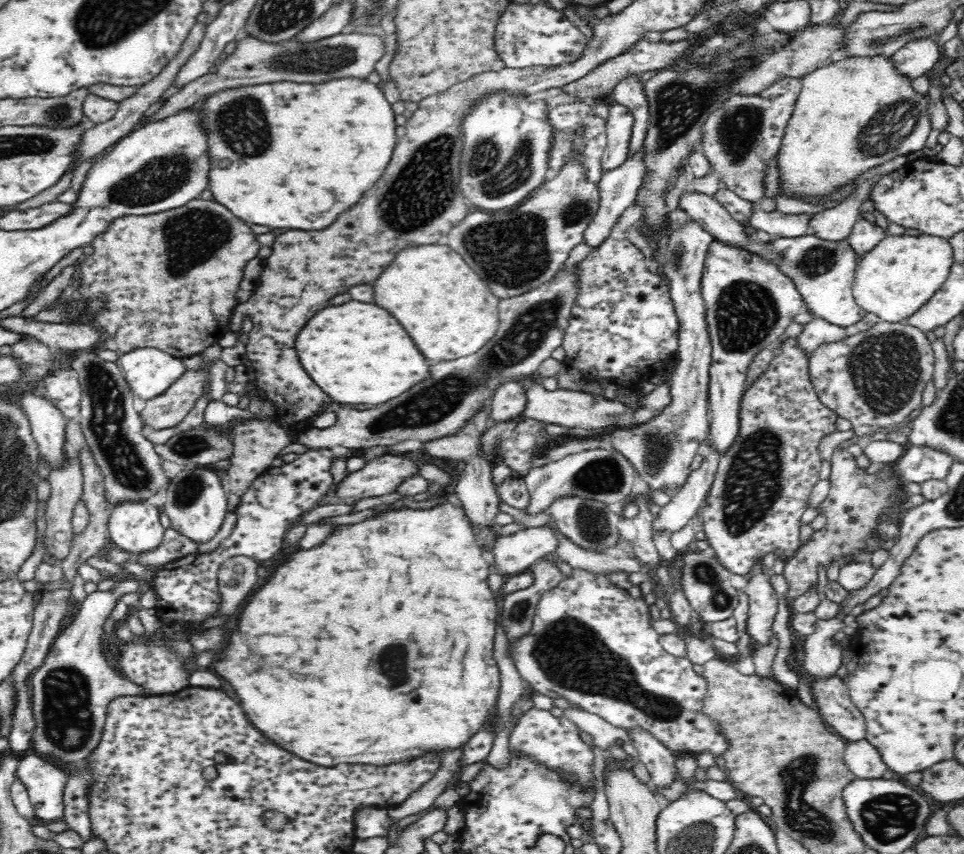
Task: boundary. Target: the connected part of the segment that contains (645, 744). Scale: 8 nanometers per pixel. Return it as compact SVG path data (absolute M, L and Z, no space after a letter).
M634 729L628 733L638 751L638 760L645 764L650 774L649 787L654 792L667 789L678 779L676 754L642 729Z

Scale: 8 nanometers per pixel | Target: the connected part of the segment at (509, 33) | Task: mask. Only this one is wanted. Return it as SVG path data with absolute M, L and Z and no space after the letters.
M510 1L502 11L494 32L495 50L504 67L529 69L532 67L555 67L576 62L588 46L586 35L568 17L544 1L540 4Z

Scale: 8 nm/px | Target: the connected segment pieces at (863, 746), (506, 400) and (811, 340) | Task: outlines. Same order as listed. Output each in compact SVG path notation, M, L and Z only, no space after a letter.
M865 738L848 742L844 751L844 760L856 779L879 779L888 770L878 749Z
M509 381L502 383L490 402L492 418L497 422L510 420L521 416L526 407L528 395L523 381Z
M814 318L811 322L802 326L800 334L796 337L796 345L806 355L810 355L821 344L838 342L844 337L846 337L845 328Z

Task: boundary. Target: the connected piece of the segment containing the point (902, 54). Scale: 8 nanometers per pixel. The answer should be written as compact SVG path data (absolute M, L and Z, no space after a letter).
M944 30L920 36L921 38L902 46L902 49L892 56L896 68L910 78L926 74L941 60L941 47L937 40L942 32Z

